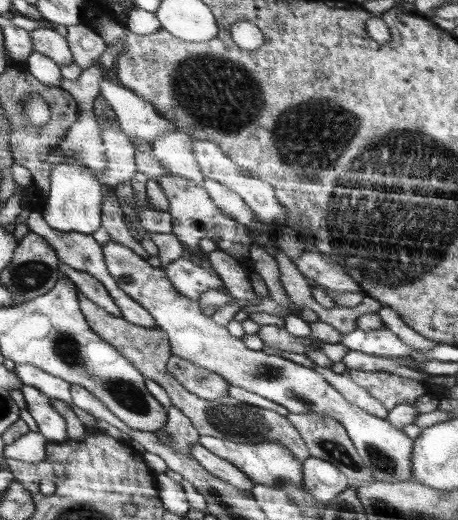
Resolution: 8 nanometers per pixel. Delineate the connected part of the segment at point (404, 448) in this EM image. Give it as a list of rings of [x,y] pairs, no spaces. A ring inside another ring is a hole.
[[[171,232],[148,233],[159,249],[160,267],[151,266],[147,260],[116,241],[108,241],[102,245],[102,250],[108,272],[115,278],[116,284],[131,299],[147,309],[155,318],[157,327],[168,333],[172,355],[189,360],[199,367],[209,368],[221,374],[230,385],[275,401],[290,413],[315,413],[339,422],[354,443],[363,465],[373,473],[371,481],[397,483],[413,480],[411,471],[414,471],[414,441],[403,433],[405,425],[414,424],[418,416],[413,405],[395,406],[389,410],[386,420],[374,417],[357,405],[347,402],[344,394],[313,368],[297,365],[281,356],[267,355],[261,350],[247,348],[242,338],[233,337],[226,327],[217,325],[212,316],[204,316],[199,301],[188,299],[174,288],[165,269],[183,256],[180,239]]]

